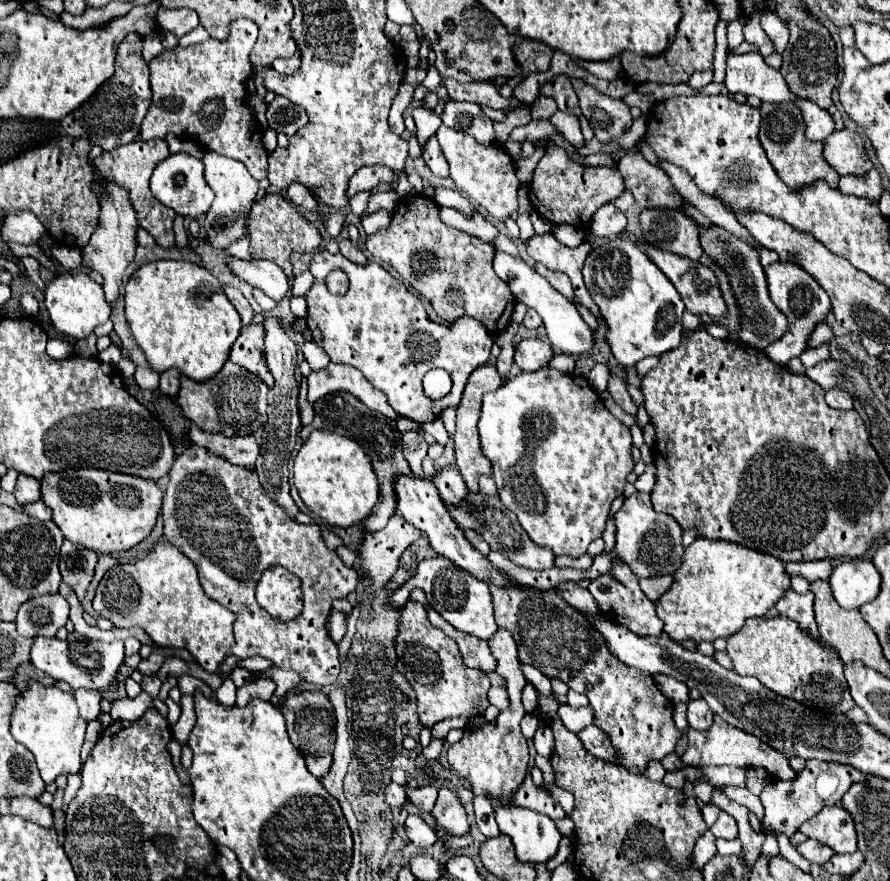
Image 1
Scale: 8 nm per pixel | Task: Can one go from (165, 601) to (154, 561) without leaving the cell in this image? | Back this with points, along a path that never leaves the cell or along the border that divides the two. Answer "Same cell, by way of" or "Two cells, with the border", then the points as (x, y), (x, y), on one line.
Same cell, by way of (160, 597)

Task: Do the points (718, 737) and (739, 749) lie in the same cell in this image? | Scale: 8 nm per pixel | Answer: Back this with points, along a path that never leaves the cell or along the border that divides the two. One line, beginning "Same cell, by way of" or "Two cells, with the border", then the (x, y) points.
Same cell, by way of (727, 749)

